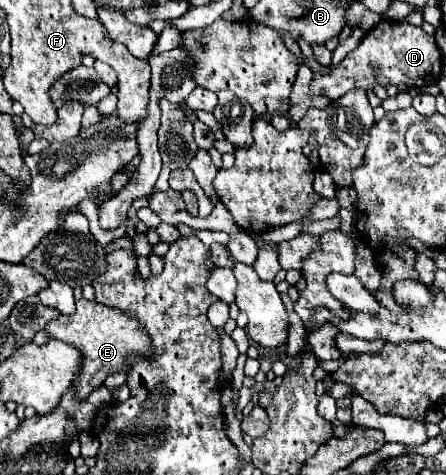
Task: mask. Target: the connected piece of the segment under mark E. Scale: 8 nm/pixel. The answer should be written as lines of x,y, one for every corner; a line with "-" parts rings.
79,299
75,301
77,311
73,315
59,315
55,321
47,323
45,331
51,337
59,337
59,341
65,341
73,347
77,347
83,355
81,373
73,381
75,387
79,387
79,395
89,395
93,389
97,389
109,375
115,373
127,373
129,355
135,353
143,359
151,359
155,355
155,347
151,345
151,337
147,337
147,331
141,327
139,319
135,315
129,315
121,309
101,305
97,301

